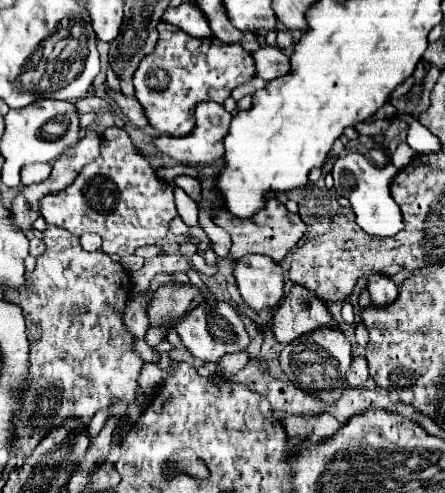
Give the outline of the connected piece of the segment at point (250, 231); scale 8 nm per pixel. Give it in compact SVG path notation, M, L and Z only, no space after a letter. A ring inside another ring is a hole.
M270 197L264 205L264 209L260 209L254 217L240 221L234 215L230 215L226 209L214 209L214 223L220 225L222 229L226 229L232 237L232 249L230 249L230 259L240 259L248 253L262 253L272 257L276 263L280 263L286 253L304 237L306 233L306 225L300 219L300 215L290 213L278 199Z

